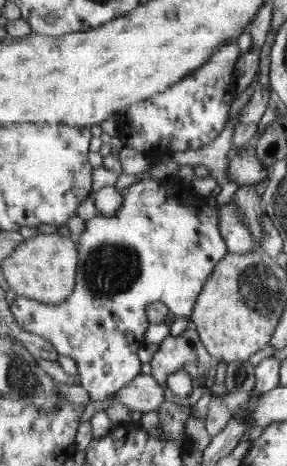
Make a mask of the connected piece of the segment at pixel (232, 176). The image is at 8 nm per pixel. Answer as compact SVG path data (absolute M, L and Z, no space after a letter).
M258 132L247 142L247 149L243 149L239 156L231 155L227 168L229 180L239 187L241 184L257 184L267 180L270 168L266 168L255 156L256 142L260 137Z

